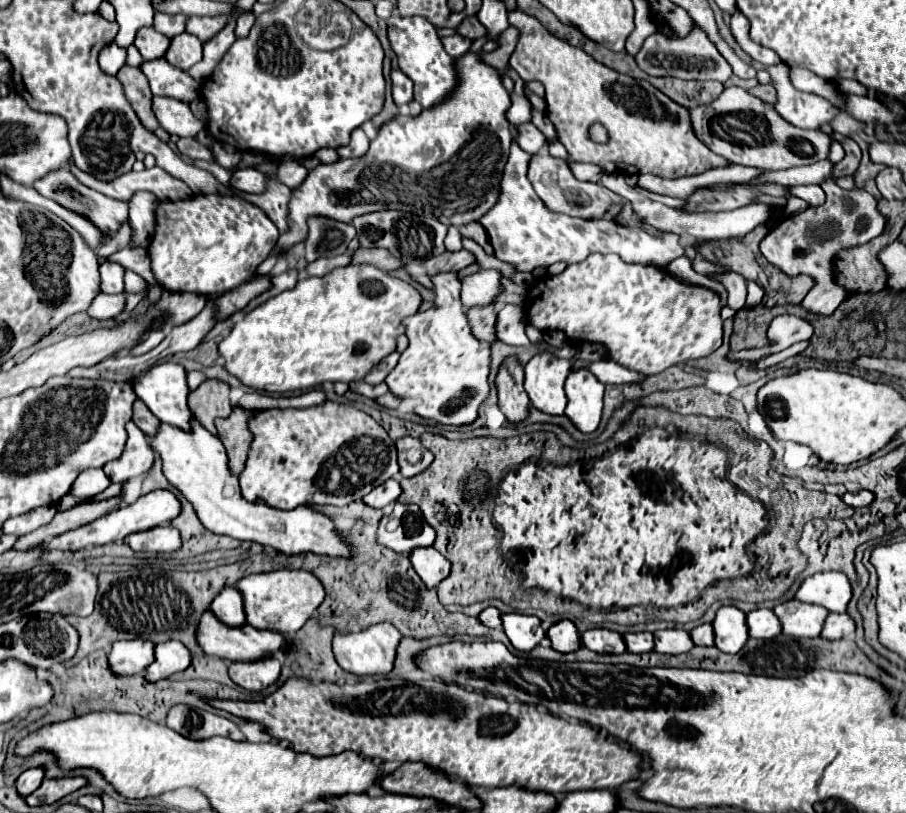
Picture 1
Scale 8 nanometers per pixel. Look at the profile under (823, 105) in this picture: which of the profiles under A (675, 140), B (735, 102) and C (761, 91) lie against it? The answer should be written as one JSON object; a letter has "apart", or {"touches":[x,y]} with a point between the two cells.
{"A":"apart","B":{"touches":[790,122]},"C":{"touches":[775,93]}}

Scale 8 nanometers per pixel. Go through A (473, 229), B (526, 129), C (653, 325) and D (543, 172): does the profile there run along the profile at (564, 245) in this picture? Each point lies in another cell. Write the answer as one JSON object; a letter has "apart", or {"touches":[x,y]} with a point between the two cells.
{"A":{"touches":[487,235]},"B":{"touches":[520,145]},"C":{"touches":[603,254]},"D":{"touches":[552,210]}}

